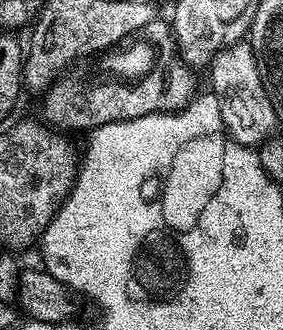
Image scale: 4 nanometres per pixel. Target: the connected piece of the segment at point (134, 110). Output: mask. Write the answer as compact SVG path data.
M155 18L145 27L143 40L156 52L154 66L147 75L138 79L136 82L126 82L121 78L84 80L81 76L62 74L49 85L49 87L53 89L53 100L47 100L43 96L40 97L40 119L43 121L44 118L49 116L49 104L53 104L53 123L48 126L49 128L61 134L70 134L69 132L88 134L99 126L107 126L115 122L127 122L135 118L147 118L151 114L159 114L160 112L179 112L182 108L186 108L189 105L189 101L194 99L195 96L195 91L193 92L193 78L191 76L193 74L190 72L190 69L182 63L180 56L178 56L175 51L170 21L168 19L161 20L161 18Z

